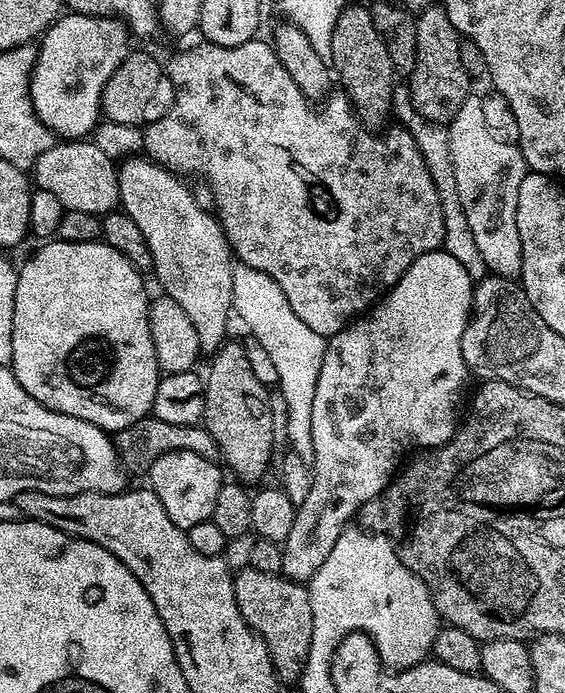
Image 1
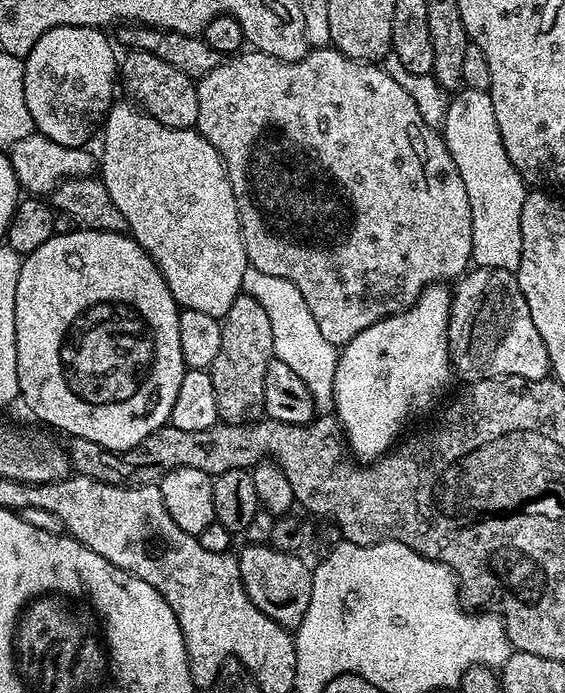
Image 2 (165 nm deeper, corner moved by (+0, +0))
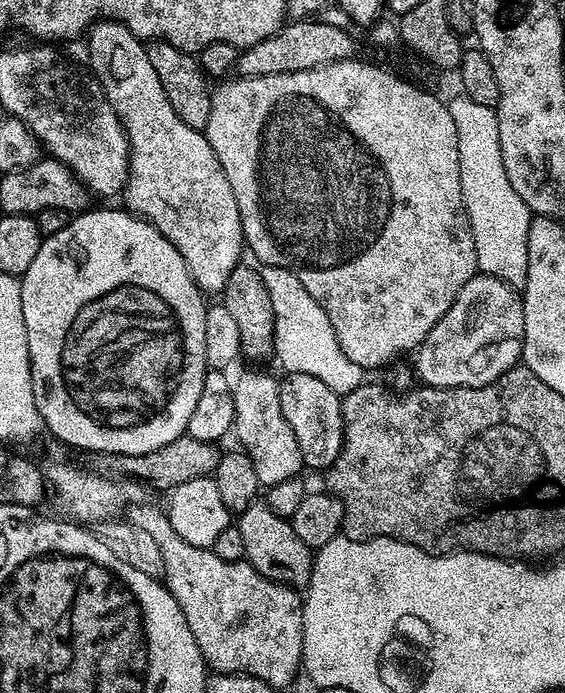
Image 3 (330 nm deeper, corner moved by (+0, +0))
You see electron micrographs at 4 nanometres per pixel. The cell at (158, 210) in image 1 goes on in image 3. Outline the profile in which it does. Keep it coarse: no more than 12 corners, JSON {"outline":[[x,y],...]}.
{"outline":[[129,28],[88,29],[128,137],[123,207],[223,293],[246,245],[207,135]]}

